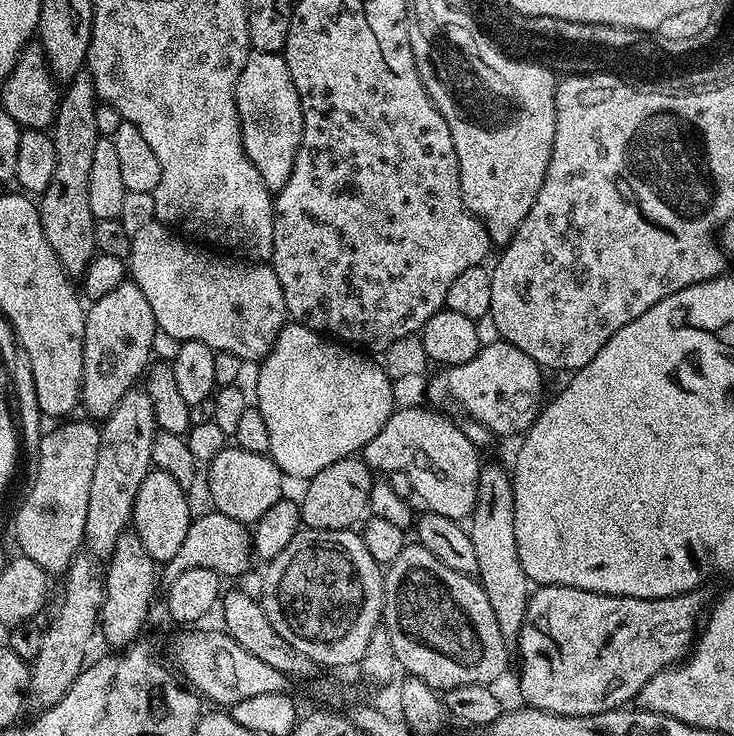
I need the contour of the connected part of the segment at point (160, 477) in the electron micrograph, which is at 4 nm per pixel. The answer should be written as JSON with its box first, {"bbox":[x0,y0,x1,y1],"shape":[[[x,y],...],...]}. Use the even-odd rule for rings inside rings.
{"bbox":[131,470,194,562],"shape":[[[159,470],[146,474],[142,486],[138,486],[138,498],[134,498],[131,531],[142,538],[146,546],[146,554],[157,562],[166,562],[178,554],[182,541],[186,538],[186,530],[190,530],[194,519],[194,511],[188,505],[185,485],[180,484],[174,477]]]}

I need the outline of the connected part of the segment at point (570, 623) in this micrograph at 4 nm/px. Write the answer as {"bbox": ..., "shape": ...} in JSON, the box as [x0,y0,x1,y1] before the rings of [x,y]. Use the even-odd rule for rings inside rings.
{"bbox":[518,584,705,716],"shape":[[[561,584],[537,587],[528,597],[526,618],[522,618],[518,637],[520,696],[524,699],[521,701],[529,708],[571,716],[602,714],[631,705],[654,674],[681,663],[691,653],[698,635],[698,621],[705,611],[702,593],[697,590],[680,596],[643,600],[567,588]]]}

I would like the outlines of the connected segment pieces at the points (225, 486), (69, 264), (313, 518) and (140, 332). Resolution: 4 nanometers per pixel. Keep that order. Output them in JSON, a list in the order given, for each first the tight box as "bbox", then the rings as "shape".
[{"bbox":[206,446,286,526],"shape":[[[226,446],[222,454],[218,454],[218,458],[214,458],[211,464],[207,465],[206,472],[208,472],[208,496],[212,499],[211,507],[226,514],[226,518],[234,518],[249,526],[255,525],[256,520],[262,518],[262,514],[266,514],[266,510],[270,510],[270,506],[274,506],[274,502],[278,502],[285,495],[286,477],[267,454],[250,454],[250,450]]]},{"bbox":[38,70,101,277],"shape":[[[81,70],[63,89],[56,119],[50,125],[57,162],[53,178],[39,197],[38,207],[46,242],[54,250],[60,265],[69,277],[83,277],[86,266],[97,255],[94,242],[96,219],[90,214],[90,165],[94,159],[94,146],[101,140],[94,114],[98,97],[92,75]]]},{"bbox":[299,455,374,530],"shape":[[[359,455],[347,456],[326,470],[318,470],[303,485],[304,497],[299,497],[300,523],[314,530],[352,530],[369,515],[370,494],[374,487],[373,469]]]},{"bbox":[80,282,158,418],"shape":[[[125,282],[110,290],[110,294],[91,301],[84,321],[86,338],[80,404],[89,412],[89,417],[107,418],[121,398],[137,387],[153,359],[152,343],[158,337],[154,310],[150,310],[146,294],[142,294],[136,284]]]}]

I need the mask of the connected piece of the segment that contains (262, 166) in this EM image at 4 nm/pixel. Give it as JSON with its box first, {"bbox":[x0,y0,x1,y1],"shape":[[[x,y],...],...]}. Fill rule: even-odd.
{"bbox":[236,51,304,194],"shape":[[[249,51],[246,66],[242,66],[242,74],[238,74],[236,109],[240,119],[240,145],[244,147],[246,158],[252,163],[254,170],[258,170],[268,191],[273,194],[280,192],[282,186],[290,182],[290,170],[294,170],[294,158],[298,154],[298,146],[304,133],[298,90],[294,86],[294,78],[290,78],[290,70],[281,53]]]}

